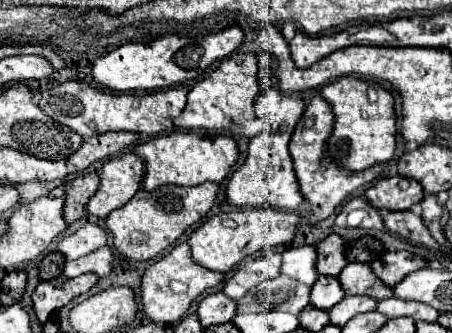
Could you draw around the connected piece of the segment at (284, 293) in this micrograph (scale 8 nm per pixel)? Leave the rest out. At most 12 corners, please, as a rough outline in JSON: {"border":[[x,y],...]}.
{"border":[[286,274],[262,282],[236,302],[238,314],[300,314],[310,286]]}

